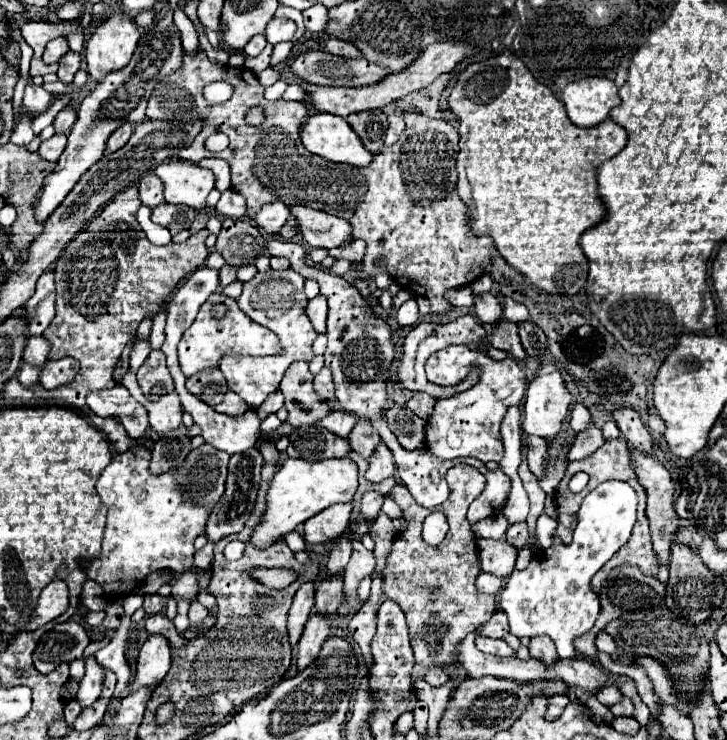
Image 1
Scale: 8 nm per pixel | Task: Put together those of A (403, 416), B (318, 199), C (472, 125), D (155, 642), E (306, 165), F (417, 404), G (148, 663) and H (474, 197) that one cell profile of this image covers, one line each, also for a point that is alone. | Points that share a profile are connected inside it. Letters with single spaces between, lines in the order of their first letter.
A
B E
C H
D G
F

